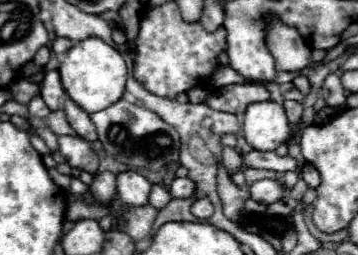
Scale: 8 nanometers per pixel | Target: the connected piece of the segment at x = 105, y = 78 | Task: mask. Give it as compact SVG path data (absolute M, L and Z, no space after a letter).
M94 37L76 43L66 53L66 57L64 57L64 61L62 61L58 71L60 71L60 77L62 77L64 91L86 113L102 111L102 109L114 105L124 93L126 75L128 75L122 55L112 45L104 43L102 39L94 39Z

